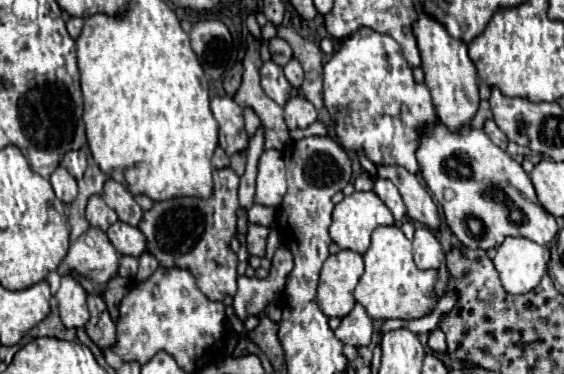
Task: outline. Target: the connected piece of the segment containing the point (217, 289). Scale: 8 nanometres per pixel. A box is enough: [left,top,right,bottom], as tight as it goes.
[139,168,239,300]

